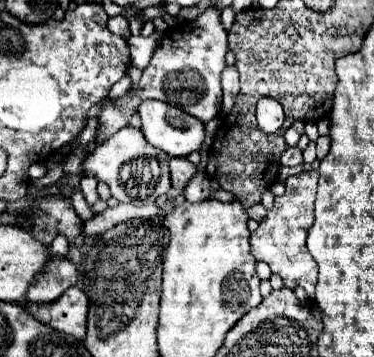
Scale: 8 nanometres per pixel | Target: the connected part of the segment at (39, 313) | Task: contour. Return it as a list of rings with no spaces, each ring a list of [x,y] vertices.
[[[70,287],[60,299],[46,305],[30,305],[22,301],[22,305],[34,315],[40,323],[60,331],[68,333],[76,339],[84,339],[86,335],[86,311],[88,311],[88,299],[78,287]]]

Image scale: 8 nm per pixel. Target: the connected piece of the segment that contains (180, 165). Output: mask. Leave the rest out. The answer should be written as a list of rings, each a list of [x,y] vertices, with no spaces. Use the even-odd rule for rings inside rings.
[[[178,157],[170,159],[170,175],[172,175],[174,189],[182,191],[186,183],[194,177],[194,173],[196,173],[196,167],[188,159],[178,159]]]

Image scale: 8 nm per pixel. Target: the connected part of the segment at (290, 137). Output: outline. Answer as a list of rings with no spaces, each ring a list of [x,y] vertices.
[[[298,121],[298,123],[292,123],[292,127],[284,133],[284,139],[286,139],[286,143],[288,143],[290,147],[294,147],[294,145],[298,143],[298,139],[300,139],[302,133],[304,133],[304,125]]]

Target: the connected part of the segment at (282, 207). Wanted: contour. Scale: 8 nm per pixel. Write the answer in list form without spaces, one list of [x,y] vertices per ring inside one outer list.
[[[302,171],[300,175],[290,175],[284,179],[286,193],[274,199],[274,209],[268,211],[266,219],[260,221],[260,227],[250,233],[250,247],[252,255],[258,261],[266,261],[272,273],[284,279],[288,289],[304,287],[308,297],[314,297],[318,265],[306,249],[306,235],[310,231],[310,223],[314,221],[314,199],[316,199],[316,183],[318,171]]]

